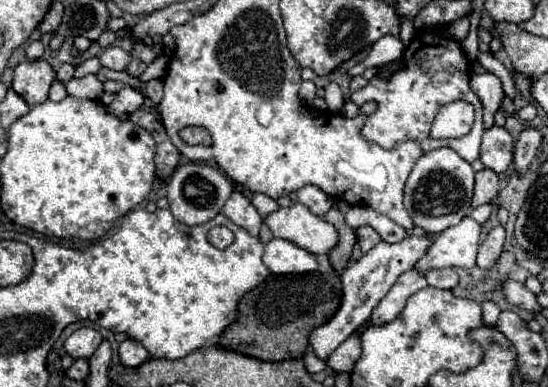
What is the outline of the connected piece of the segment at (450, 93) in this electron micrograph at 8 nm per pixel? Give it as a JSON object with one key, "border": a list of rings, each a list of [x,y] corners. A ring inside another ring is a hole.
{"border":[[[442,26],[418,30],[412,44],[404,52],[404,70],[394,72],[386,80],[380,76],[374,76],[366,88],[352,92],[350,100],[356,106],[362,106],[368,100],[378,102],[378,110],[366,120],[366,124],[362,128],[362,136],[370,142],[380,144],[382,148],[392,148],[398,142],[404,142],[410,138],[410,140],[418,140],[422,144],[424,152],[430,152],[430,150],[436,150],[442,146],[450,146],[462,158],[466,158],[466,162],[474,162],[474,160],[478,160],[478,146],[480,146],[480,138],[482,138],[482,130],[478,130],[478,124],[482,124],[482,102],[470,88],[470,74],[468,74],[470,64],[462,52],[462,48],[458,46],[456,40],[440,34],[438,28],[442,28]],[[454,100],[466,100],[474,106],[476,120],[474,120],[472,130],[466,136],[456,138],[456,140],[430,138],[430,126],[432,126],[434,116],[438,114],[438,110],[444,104],[454,102]]]}

